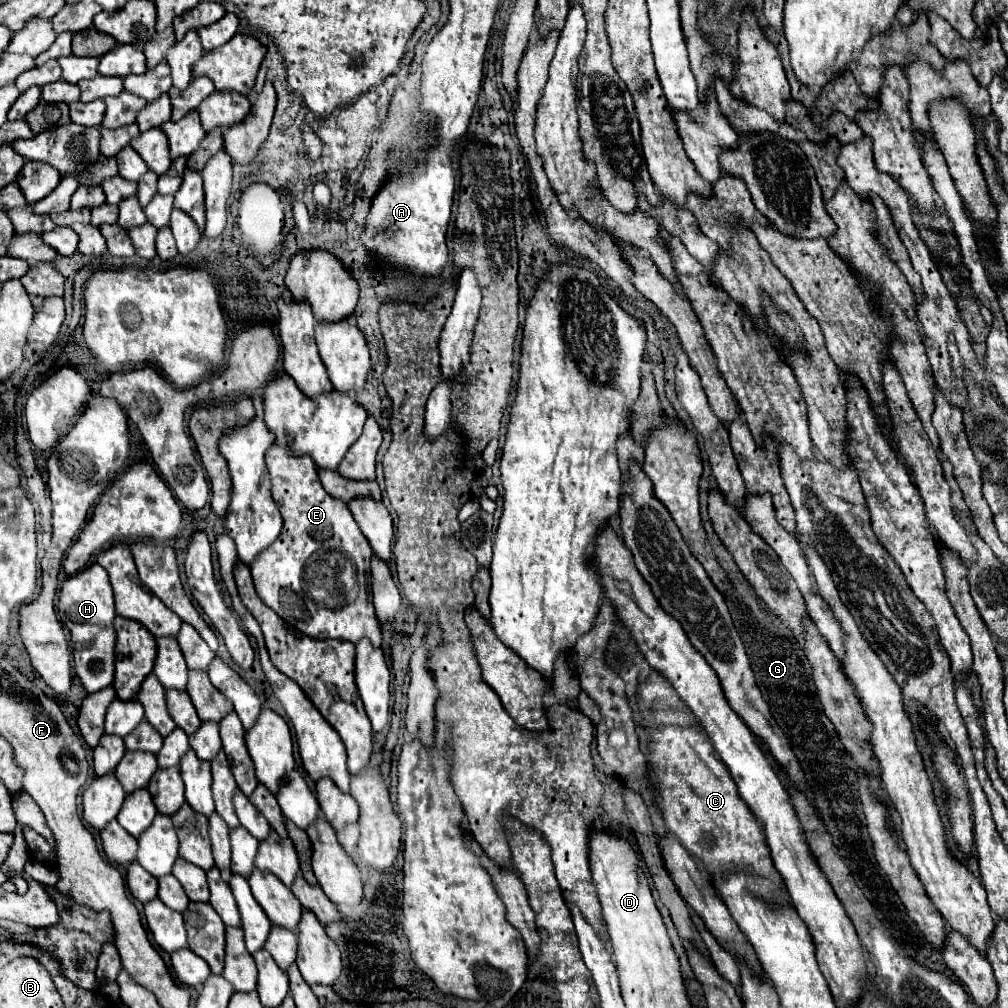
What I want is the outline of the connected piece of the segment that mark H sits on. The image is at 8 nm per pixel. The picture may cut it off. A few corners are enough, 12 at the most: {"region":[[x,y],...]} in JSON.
{"region":[[99,564],[63,582],[59,618],[93,694],[113,684],[115,604]]}

